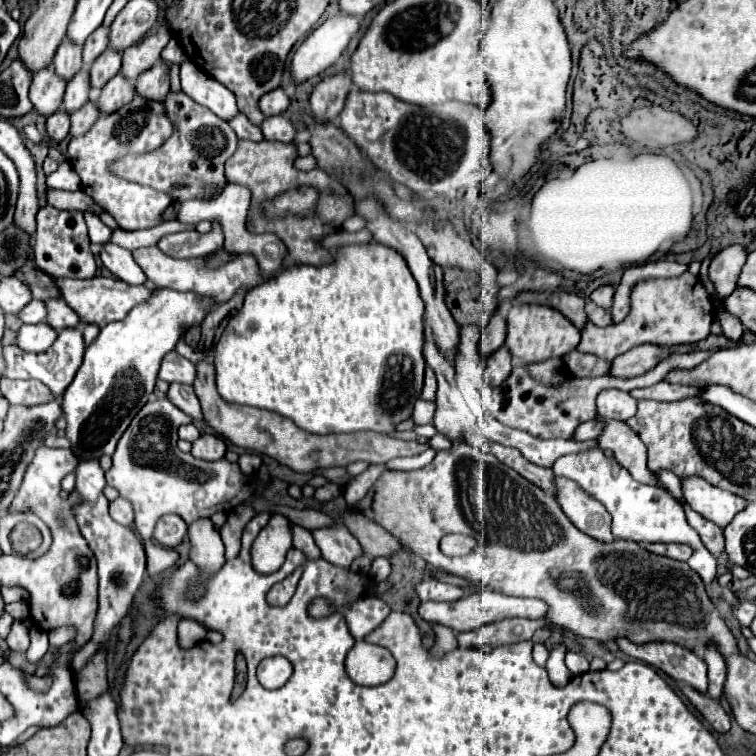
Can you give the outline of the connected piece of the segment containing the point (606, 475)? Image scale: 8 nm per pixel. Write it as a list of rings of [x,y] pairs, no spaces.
[[[588,448],[584,452],[560,456],[554,464],[554,472],[558,476],[576,480],[576,484],[580,484],[590,496],[596,496],[606,506],[606,510],[612,516],[614,538],[624,538],[634,542],[644,540],[644,542],[692,544],[694,556],[687,563],[692,570],[700,574],[710,592],[710,584],[716,578],[716,560],[712,560],[712,554],[702,546],[700,536],[696,536],[696,530],[688,524],[684,508],[664,488],[636,482],[626,468],[622,468],[614,458],[606,458],[600,448]]]

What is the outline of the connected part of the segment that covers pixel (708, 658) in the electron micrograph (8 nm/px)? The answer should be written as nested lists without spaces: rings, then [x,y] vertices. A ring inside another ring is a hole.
[[[712,646],[712,648],[704,648],[704,662],[708,664],[708,694],[712,694],[712,698],[720,700],[724,676],[726,676],[724,660],[718,654],[718,650]]]

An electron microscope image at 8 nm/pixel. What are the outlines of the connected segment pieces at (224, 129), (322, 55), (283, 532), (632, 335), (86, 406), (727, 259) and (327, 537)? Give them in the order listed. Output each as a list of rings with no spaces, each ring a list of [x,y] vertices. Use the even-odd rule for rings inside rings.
[[[168,92],[166,100],[166,114],[174,126],[172,136],[158,148],[158,152],[150,152],[148,156],[124,156],[112,164],[112,172],[124,176],[126,180],[134,180],[138,184],[148,184],[156,190],[172,194],[176,202],[184,200],[206,200],[206,186],[212,186],[212,192],[220,192],[226,184],[224,178],[224,162],[236,150],[236,134],[228,126],[228,122],[220,120],[208,108],[190,100],[188,94]]]
[[[338,14],[318,26],[294,52],[290,74],[294,86],[320,74],[338,60],[350,38],[358,32],[360,18]]]
[[[272,514],[250,550],[252,566],[260,574],[272,574],[284,564],[286,552],[292,548],[290,522],[282,514]]]
[[[684,272],[676,278],[646,278],[632,288],[628,316],[620,324],[608,328],[596,328],[588,322],[578,350],[594,354],[602,360],[614,360],[616,356],[640,344],[658,344],[666,348],[676,344],[694,344],[708,336],[714,320],[712,312],[714,302],[698,276]]]
[[[150,286],[150,290],[152,294],[144,304],[132,308],[124,320],[110,322],[106,328],[100,330],[98,338],[86,348],[84,362],[76,372],[70,388],[62,396],[62,410],[68,422],[66,436],[72,442],[72,452],[78,460],[100,458],[102,454],[112,456],[120,436],[124,434],[132,418],[138,414],[138,410],[148,402],[154,390],[162,358],[176,348],[178,340],[190,326],[200,326],[204,322],[212,306],[212,300],[208,296],[198,296],[196,292],[176,292],[170,288],[156,288],[156,286]]]
[[[732,244],[728,248],[722,248],[710,262],[710,280],[716,288],[716,300],[720,302],[722,310],[725,310],[724,300],[736,290],[736,276],[746,262],[746,254],[746,246]]]
[[[338,520],[334,528],[312,530],[312,536],[322,552],[322,558],[328,560],[330,564],[350,566],[356,558],[364,554],[360,542],[348,532],[348,528],[344,528],[342,520]]]

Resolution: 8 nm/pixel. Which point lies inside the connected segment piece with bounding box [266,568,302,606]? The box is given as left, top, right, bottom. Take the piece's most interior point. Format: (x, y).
(280, 594)

